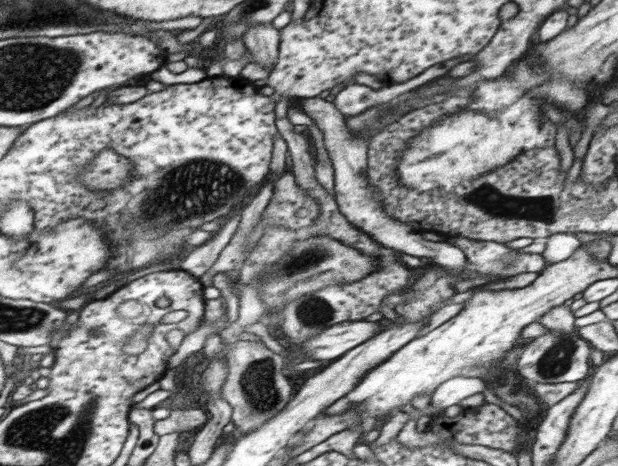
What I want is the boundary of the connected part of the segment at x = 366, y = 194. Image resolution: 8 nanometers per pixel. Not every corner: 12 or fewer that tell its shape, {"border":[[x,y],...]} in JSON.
{"border":[[333,102],[296,103],[323,135],[334,201],[348,222],[398,254],[466,278],[461,249],[383,214],[365,178],[367,140]]}

